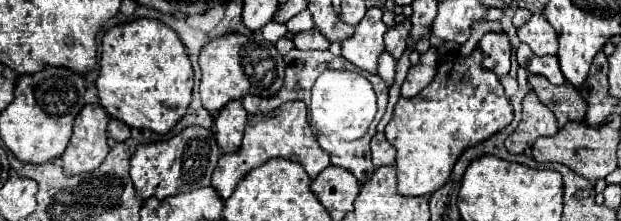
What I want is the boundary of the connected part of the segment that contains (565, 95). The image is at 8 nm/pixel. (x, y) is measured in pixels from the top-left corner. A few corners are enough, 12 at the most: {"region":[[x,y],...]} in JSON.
{"region":[[529,76],[533,92],[555,112],[559,128],[585,118],[587,102],[571,84]]}

